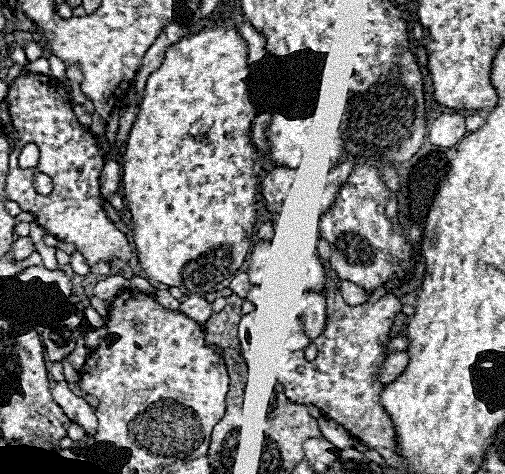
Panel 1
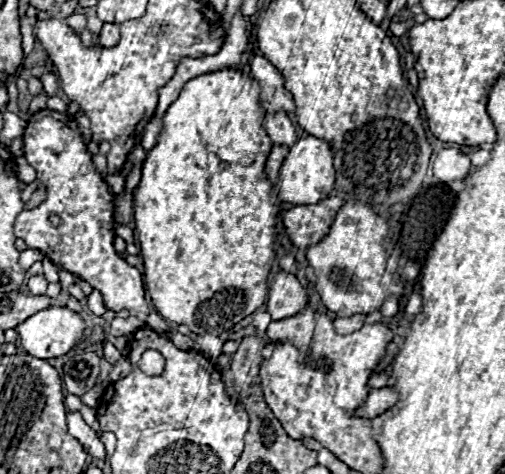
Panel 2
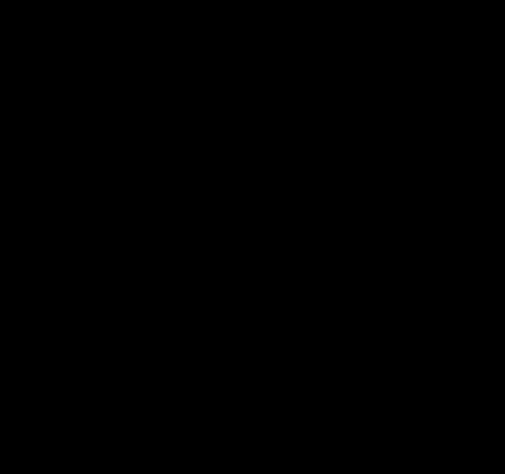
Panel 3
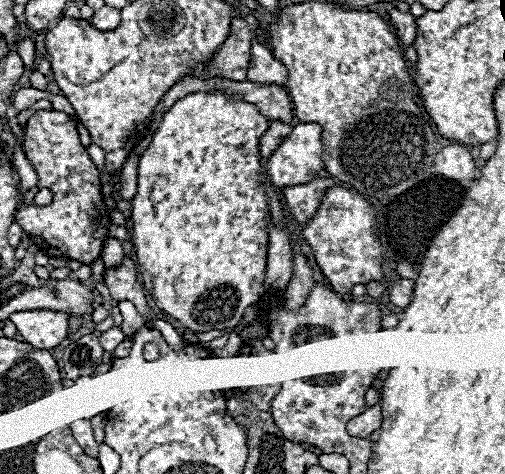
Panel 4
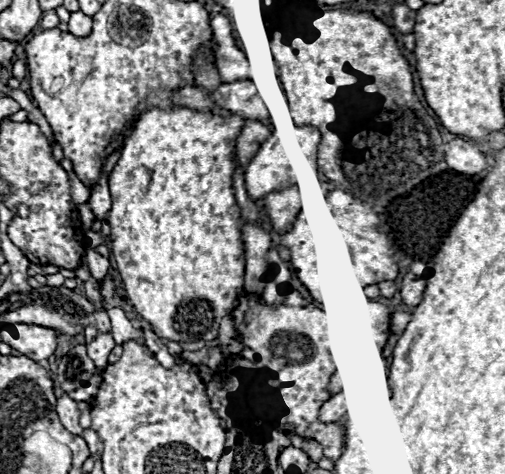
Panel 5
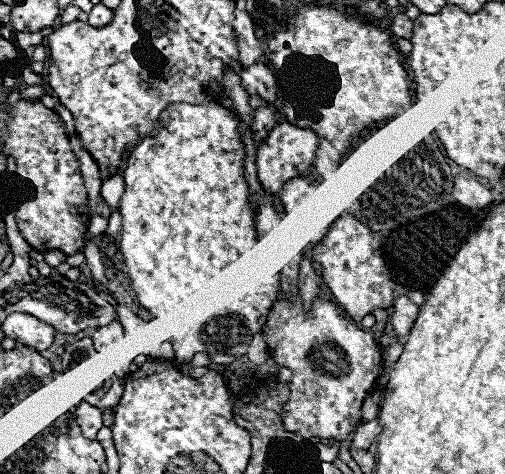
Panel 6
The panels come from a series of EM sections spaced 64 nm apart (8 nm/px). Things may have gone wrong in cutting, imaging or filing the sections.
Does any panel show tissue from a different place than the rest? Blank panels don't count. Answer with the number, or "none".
none

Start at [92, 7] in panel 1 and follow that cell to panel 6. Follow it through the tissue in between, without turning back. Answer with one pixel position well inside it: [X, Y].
[99, 17]

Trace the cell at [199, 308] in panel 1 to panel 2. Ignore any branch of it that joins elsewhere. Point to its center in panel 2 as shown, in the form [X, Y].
[211, 346]

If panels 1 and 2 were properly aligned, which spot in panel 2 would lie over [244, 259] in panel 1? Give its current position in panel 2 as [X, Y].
[265, 296]

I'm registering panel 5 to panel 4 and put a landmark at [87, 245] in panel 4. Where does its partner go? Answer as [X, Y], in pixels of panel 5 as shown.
[71, 254]

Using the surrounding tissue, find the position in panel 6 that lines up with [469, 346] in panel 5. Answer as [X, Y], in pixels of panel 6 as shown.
[462, 373]

